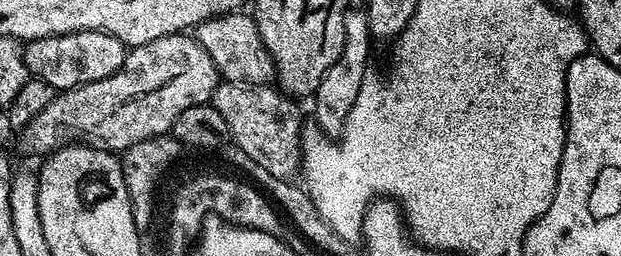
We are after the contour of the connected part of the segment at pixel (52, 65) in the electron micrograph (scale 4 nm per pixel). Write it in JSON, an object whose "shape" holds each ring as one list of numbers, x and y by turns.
{"shape":[[77,31,29,41,23,45,28,74,44,81,56,91,76,89,79,85,97,83,113,75,123,65,128,52,128,46,121,39,101,31]]}

